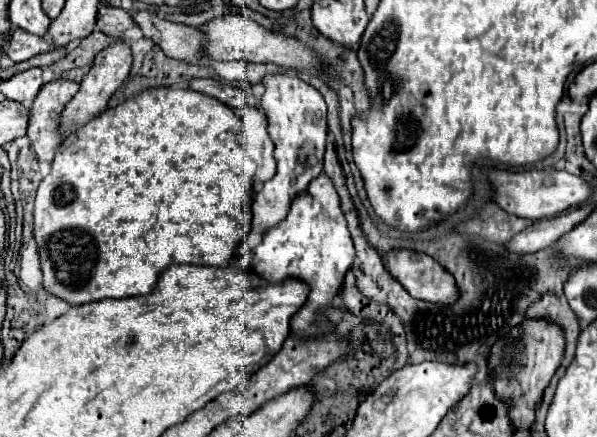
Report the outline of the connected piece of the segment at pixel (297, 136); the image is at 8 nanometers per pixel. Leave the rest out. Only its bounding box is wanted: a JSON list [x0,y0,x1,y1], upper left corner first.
[252,74,326,232]

